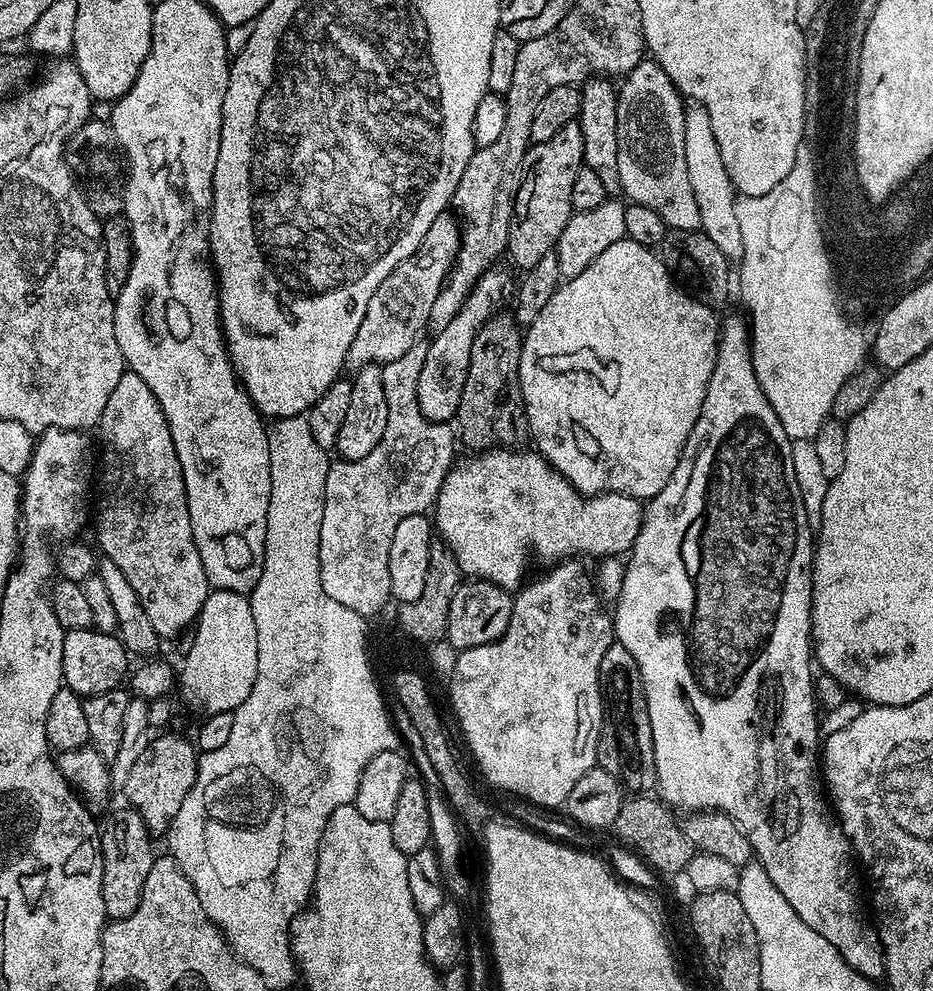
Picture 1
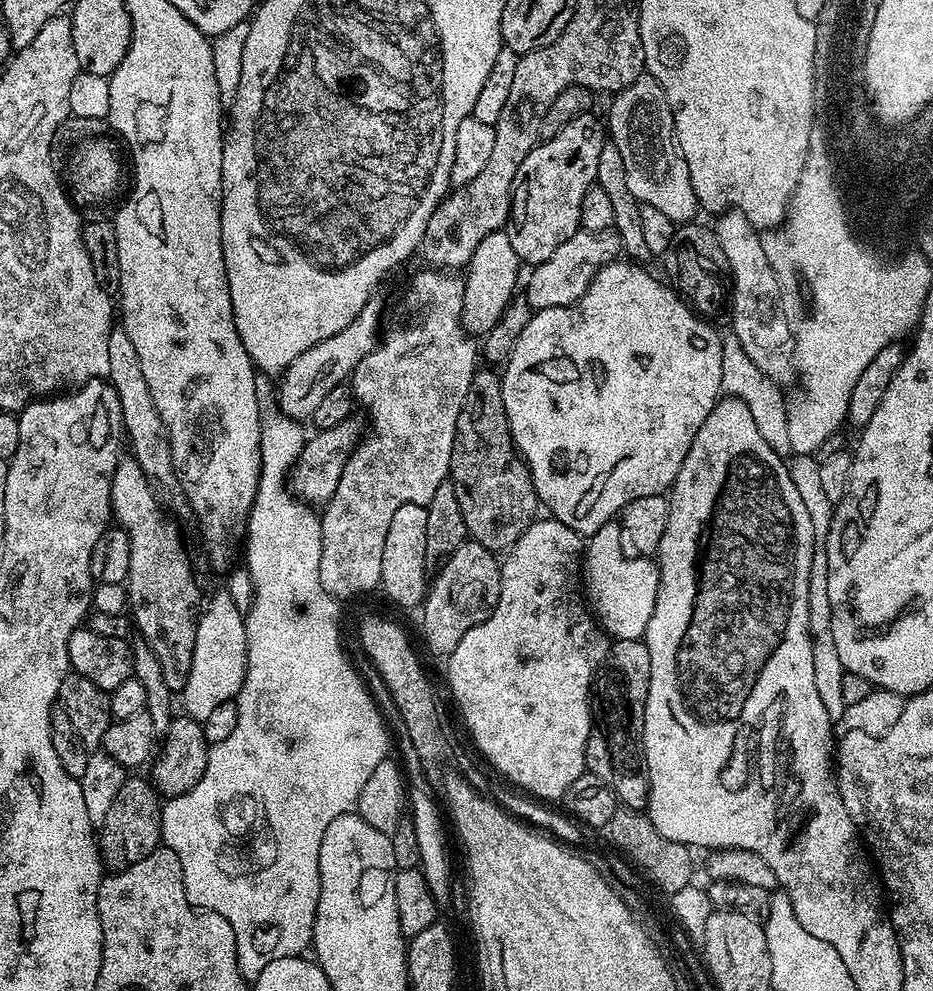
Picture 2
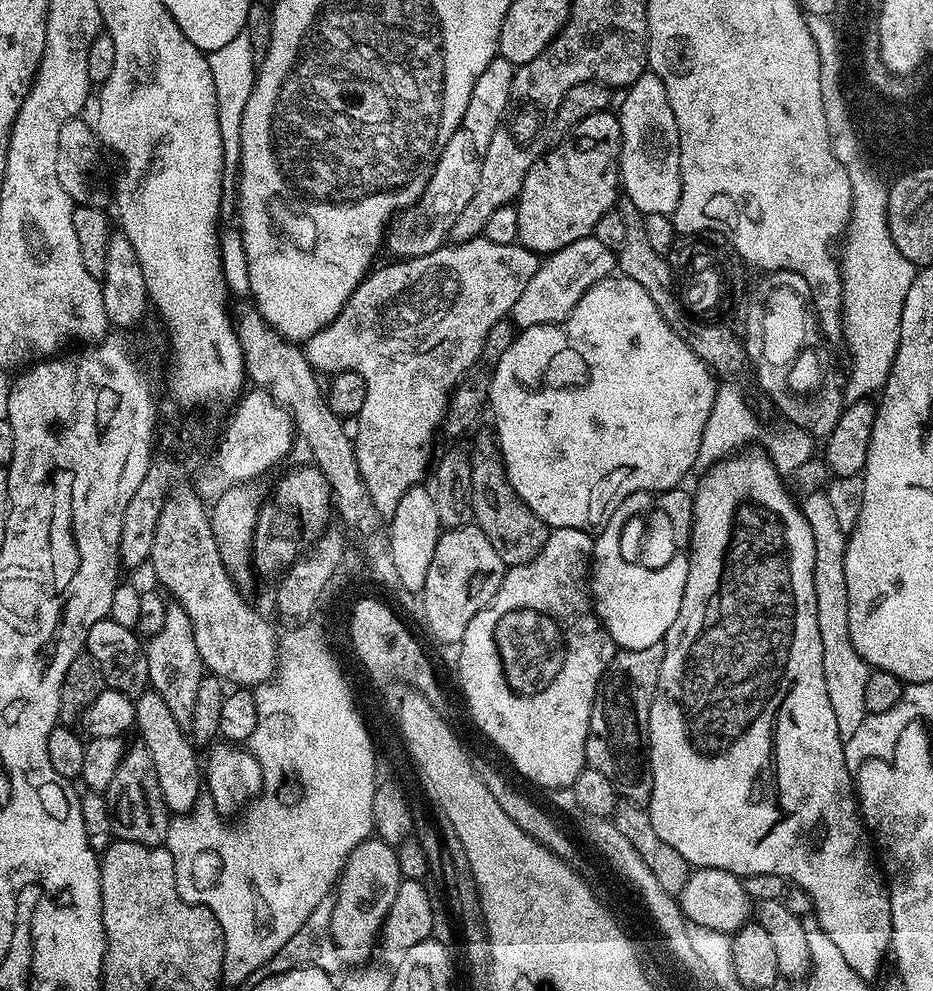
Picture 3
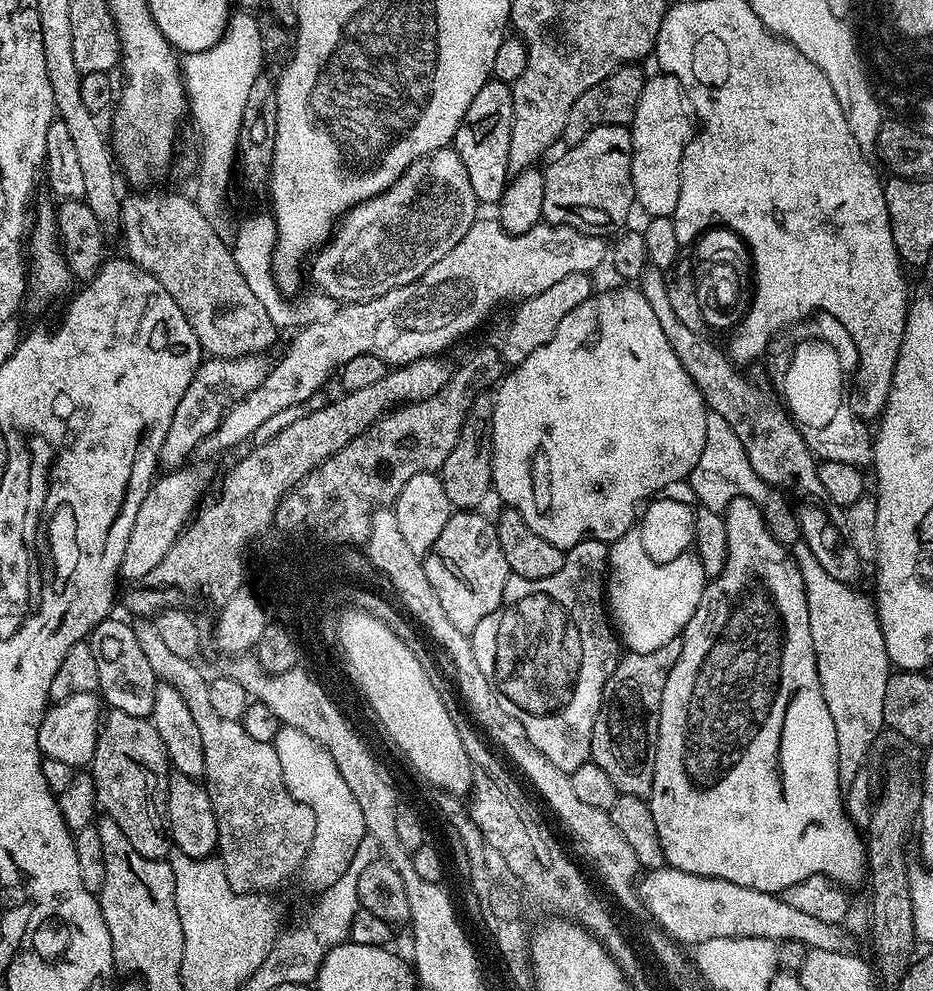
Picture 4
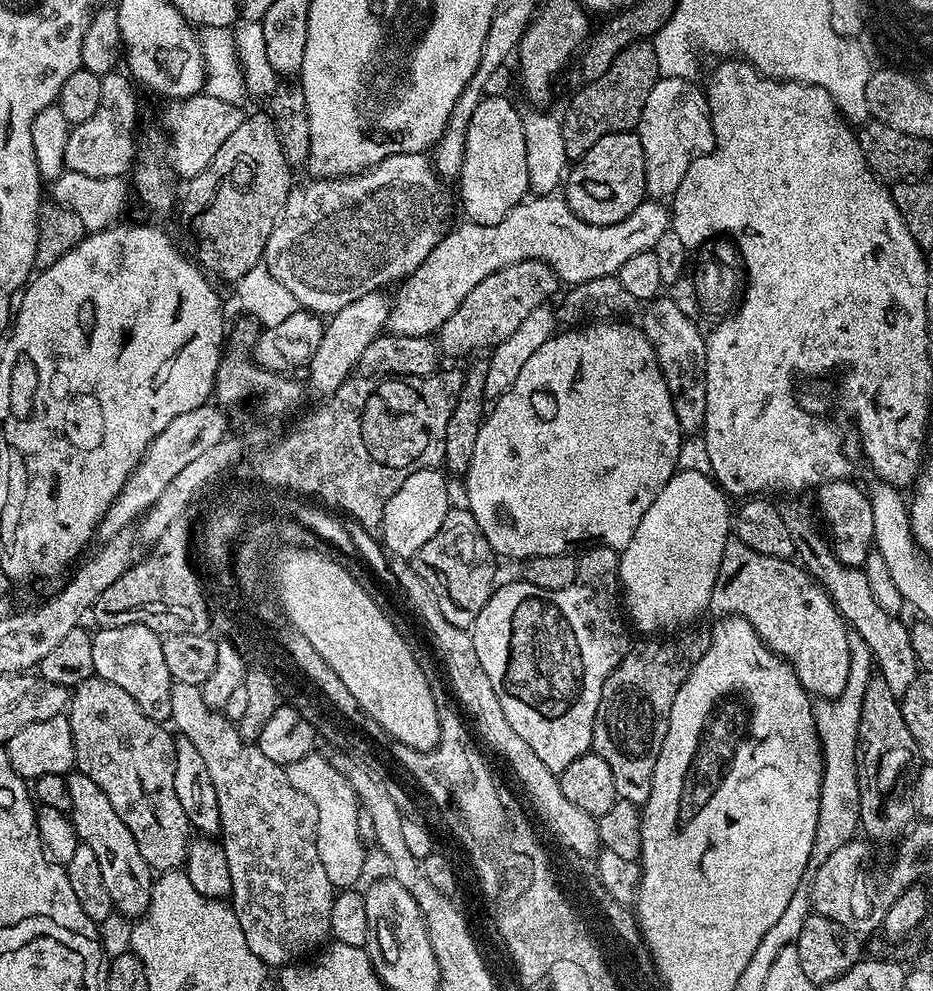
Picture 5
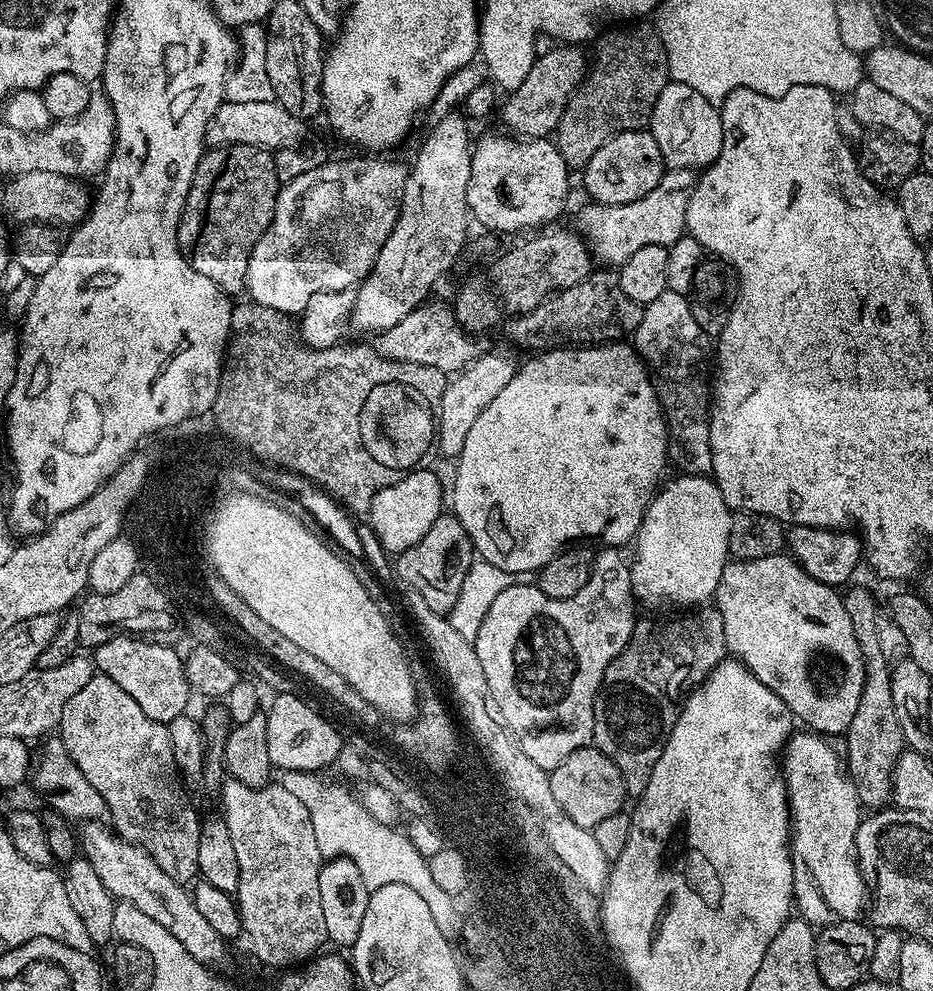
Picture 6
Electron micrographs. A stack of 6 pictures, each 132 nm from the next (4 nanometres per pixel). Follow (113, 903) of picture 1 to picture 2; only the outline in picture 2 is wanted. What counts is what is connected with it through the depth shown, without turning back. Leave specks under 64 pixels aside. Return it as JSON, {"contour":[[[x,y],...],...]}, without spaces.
{"contour":[[[133,775],[128,778],[118,791],[114,804],[107,811],[104,824],[98,828],[100,858],[105,869],[120,872],[124,868],[134,866],[134,862],[142,862],[146,854],[161,847],[160,809],[162,797],[156,791],[151,779]]]}

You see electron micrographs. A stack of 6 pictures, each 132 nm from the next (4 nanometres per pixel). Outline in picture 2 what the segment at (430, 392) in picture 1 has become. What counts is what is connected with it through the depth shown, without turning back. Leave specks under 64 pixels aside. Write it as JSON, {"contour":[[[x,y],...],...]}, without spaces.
{"contour":[[[507,231],[491,232],[486,234],[486,238],[482,238],[482,242],[478,242],[478,250],[474,250],[470,258],[464,280],[464,301],[460,321],[464,323],[465,332],[487,334],[494,322],[502,318],[502,314],[517,295],[516,283],[519,280],[521,283],[522,280],[520,268],[522,269],[522,261],[518,254],[514,254],[514,246],[510,246]]]}

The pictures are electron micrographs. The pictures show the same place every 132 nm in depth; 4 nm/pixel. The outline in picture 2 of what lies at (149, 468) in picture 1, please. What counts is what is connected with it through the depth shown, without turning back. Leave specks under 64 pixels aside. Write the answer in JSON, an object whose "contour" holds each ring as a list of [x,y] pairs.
{"contour":[[[135,458],[121,459],[112,479],[112,515],[130,538],[130,570],[126,581],[133,607],[130,616],[142,638],[158,654],[166,686],[170,686],[172,693],[180,694],[190,675],[202,598],[180,528],[160,509],[159,499],[157,489]]]}

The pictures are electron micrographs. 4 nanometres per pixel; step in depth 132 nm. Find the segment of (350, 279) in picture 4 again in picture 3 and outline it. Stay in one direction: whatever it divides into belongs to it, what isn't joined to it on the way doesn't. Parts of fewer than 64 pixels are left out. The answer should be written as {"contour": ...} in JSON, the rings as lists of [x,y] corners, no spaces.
{"contour":[[[462,130],[450,134],[450,142],[446,142],[436,157],[436,165],[432,168],[432,177],[424,187],[424,193],[409,208],[403,209],[387,229],[386,248],[396,255],[393,257],[401,261],[412,260],[415,256],[425,256],[445,247],[454,222],[458,222],[458,214],[466,210],[470,198],[474,198],[474,190],[478,190],[481,159],[474,142],[470,142],[470,134]]]}

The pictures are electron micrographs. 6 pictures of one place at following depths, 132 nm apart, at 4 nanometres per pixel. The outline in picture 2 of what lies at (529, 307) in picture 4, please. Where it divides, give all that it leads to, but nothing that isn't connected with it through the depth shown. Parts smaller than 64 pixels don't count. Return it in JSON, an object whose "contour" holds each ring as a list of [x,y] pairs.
{"contour":[[[583,230],[575,232],[573,236],[566,238],[566,242],[562,242],[562,246],[558,246],[558,250],[554,250],[554,254],[550,254],[550,258],[546,258],[546,262],[535,265],[529,271],[532,272],[529,276],[527,273],[526,299],[529,306],[534,310],[539,310],[565,308],[576,303],[582,298],[582,294],[588,289],[590,282],[598,274],[598,270],[617,259],[621,252],[620,237],[615,231],[609,230],[599,234]]]}

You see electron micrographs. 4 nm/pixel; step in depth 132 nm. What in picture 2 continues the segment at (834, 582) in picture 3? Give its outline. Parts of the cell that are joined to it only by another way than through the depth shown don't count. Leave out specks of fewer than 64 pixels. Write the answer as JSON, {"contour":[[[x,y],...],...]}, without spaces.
{"contour":[[[793,455],[791,459],[787,461],[790,479],[793,480],[794,487],[798,489],[798,494],[802,497],[806,511],[810,513],[810,526],[814,526],[814,534],[817,541],[820,541],[814,546],[812,561],[810,562],[810,626],[808,627],[808,632],[812,635],[814,683],[816,689],[818,689],[818,698],[822,698],[822,706],[826,706],[826,714],[832,721],[839,722],[845,707],[842,702],[842,678],[845,671],[842,666],[842,658],[838,658],[838,649],[834,646],[832,611],[830,610],[830,574],[828,573],[828,563],[826,562],[826,546],[822,543],[830,534],[830,522],[832,521],[834,504],[829,498],[826,498],[825,491],[821,485],[821,471],[819,469],[821,461],[815,455]]]}

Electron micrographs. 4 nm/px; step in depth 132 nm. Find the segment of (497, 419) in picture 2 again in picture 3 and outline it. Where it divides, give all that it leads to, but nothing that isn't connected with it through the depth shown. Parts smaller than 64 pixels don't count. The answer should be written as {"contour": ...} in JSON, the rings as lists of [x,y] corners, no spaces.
{"contour":[[[495,435],[480,436],[476,445],[471,445],[472,469],[470,470],[470,499],[472,502],[472,518],[476,525],[490,538],[490,546],[498,550],[498,558],[506,566],[530,562],[546,546],[549,534],[548,525],[518,498],[514,486],[510,486],[508,475],[504,473],[504,459]]]}

